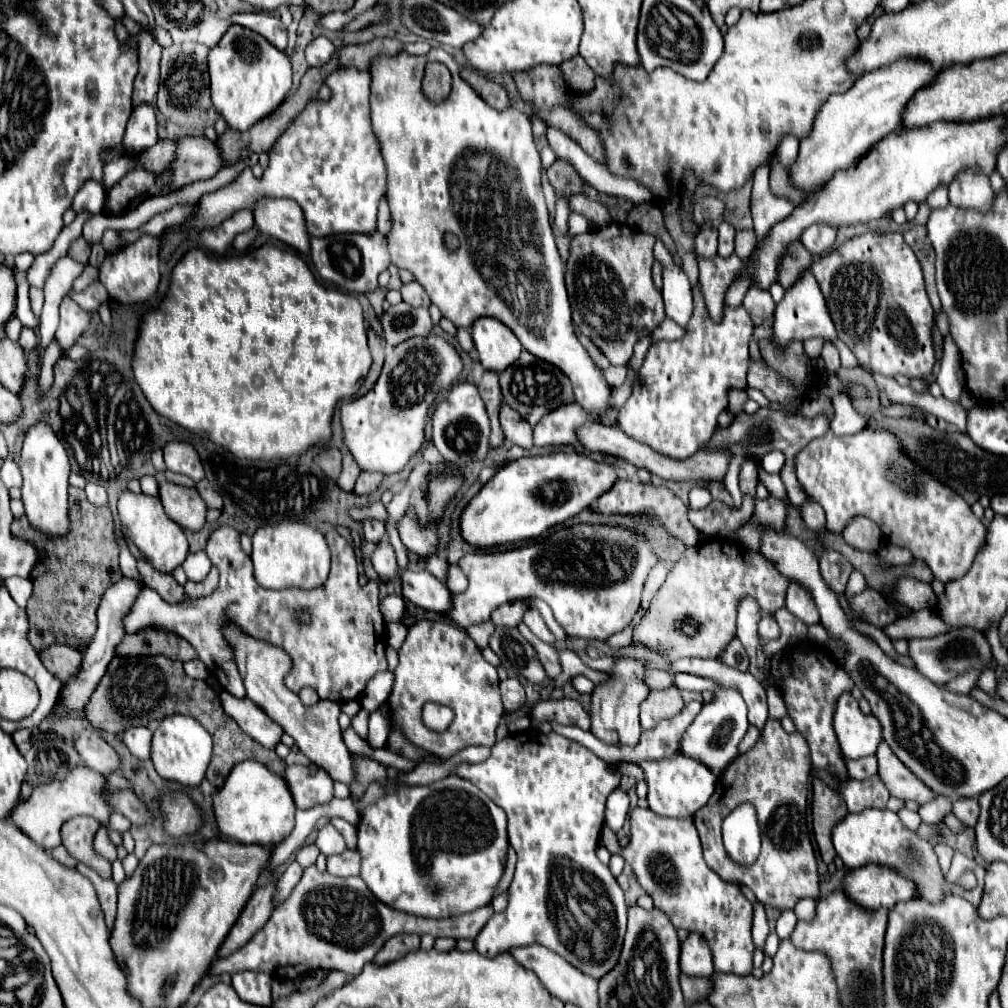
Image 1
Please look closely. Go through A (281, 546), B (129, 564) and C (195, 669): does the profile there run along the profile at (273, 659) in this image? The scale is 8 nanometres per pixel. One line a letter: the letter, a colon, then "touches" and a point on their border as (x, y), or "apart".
A: apart
B: apart
C: apart

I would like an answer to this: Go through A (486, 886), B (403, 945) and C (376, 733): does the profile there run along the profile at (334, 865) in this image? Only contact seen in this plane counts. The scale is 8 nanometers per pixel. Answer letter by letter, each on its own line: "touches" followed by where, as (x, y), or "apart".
A: touches (360, 862)
B: apart
C: apart

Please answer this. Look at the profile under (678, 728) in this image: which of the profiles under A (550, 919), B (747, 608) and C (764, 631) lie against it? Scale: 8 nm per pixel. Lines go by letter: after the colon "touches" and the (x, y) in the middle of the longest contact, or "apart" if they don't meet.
A: touches (584, 747)
B: apart
C: apart

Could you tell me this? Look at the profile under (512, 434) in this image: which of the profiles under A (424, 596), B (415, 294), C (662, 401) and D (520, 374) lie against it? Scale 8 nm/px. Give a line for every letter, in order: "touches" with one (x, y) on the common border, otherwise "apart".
A: apart
B: apart
C: apart
D: touches (518, 412)

